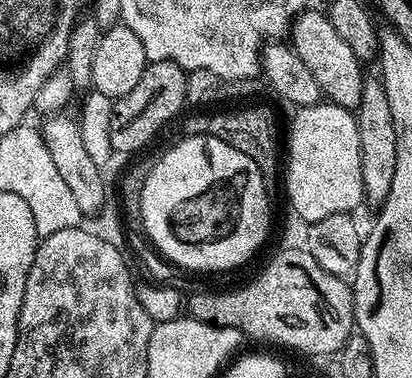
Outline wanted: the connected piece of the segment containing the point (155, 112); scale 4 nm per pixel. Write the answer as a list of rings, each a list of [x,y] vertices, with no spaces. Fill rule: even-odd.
[[[151,61],[146,65],[139,83],[135,83],[135,88],[127,91],[127,95],[113,101],[110,117],[110,143],[114,154],[137,155],[148,150],[153,145],[151,143],[156,139],[157,132],[165,124],[168,126],[178,116],[176,113],[181,108],[186,108],[187,79],[185,74],[186,70],[170,61]]]

